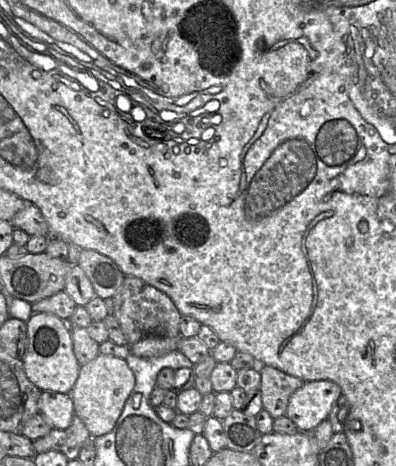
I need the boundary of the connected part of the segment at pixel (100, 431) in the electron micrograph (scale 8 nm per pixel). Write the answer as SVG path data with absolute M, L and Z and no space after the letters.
M99 354L80 367L79 377L70 395L74 414L83 421L91 437L107 434L114 428L135 383L134 373L126 360L113 355Z

